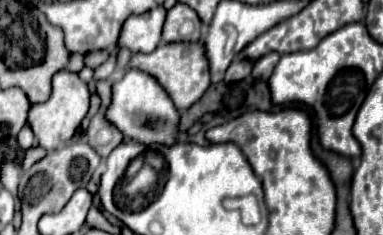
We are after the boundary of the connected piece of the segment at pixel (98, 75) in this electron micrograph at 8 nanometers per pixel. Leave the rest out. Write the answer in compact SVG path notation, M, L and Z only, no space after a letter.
M118 48L110 54L110 58L100 66L100 68L96 68L94 70L94 82L96 80L106 80L112 72L114 72L114 64L116 64L116 52L118 52Z

